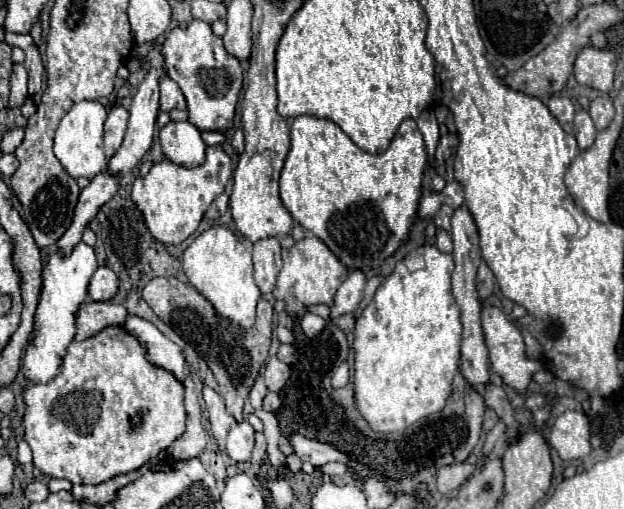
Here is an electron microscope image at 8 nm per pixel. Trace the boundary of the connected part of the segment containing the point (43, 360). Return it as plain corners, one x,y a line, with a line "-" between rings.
82,241
72,249
70,255
64,255
60,249
48,253
42,265
42,289
34,313
34,329
22,361
24,377
30,383
48,383
58,375
62,357
66,355
66,347
76,335
76,311
80,303
86,301
88,283
96,267
98,261
94,249

